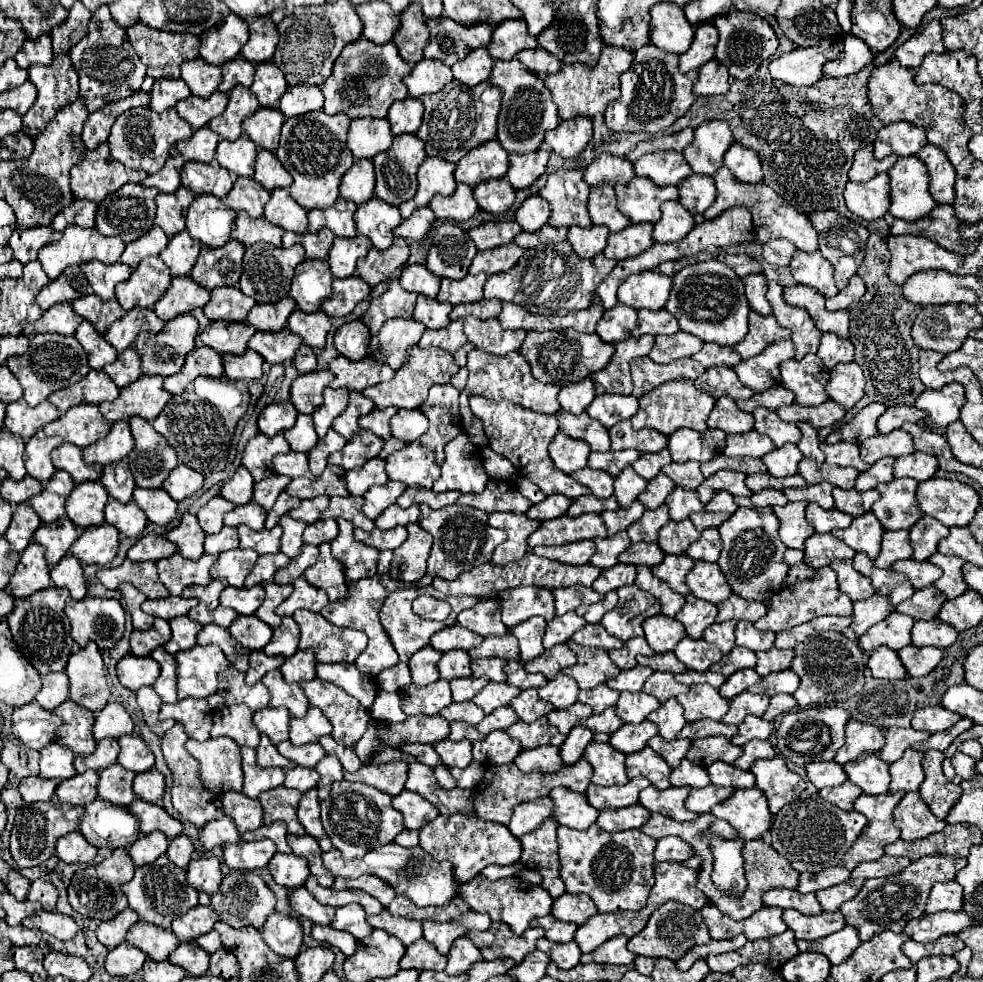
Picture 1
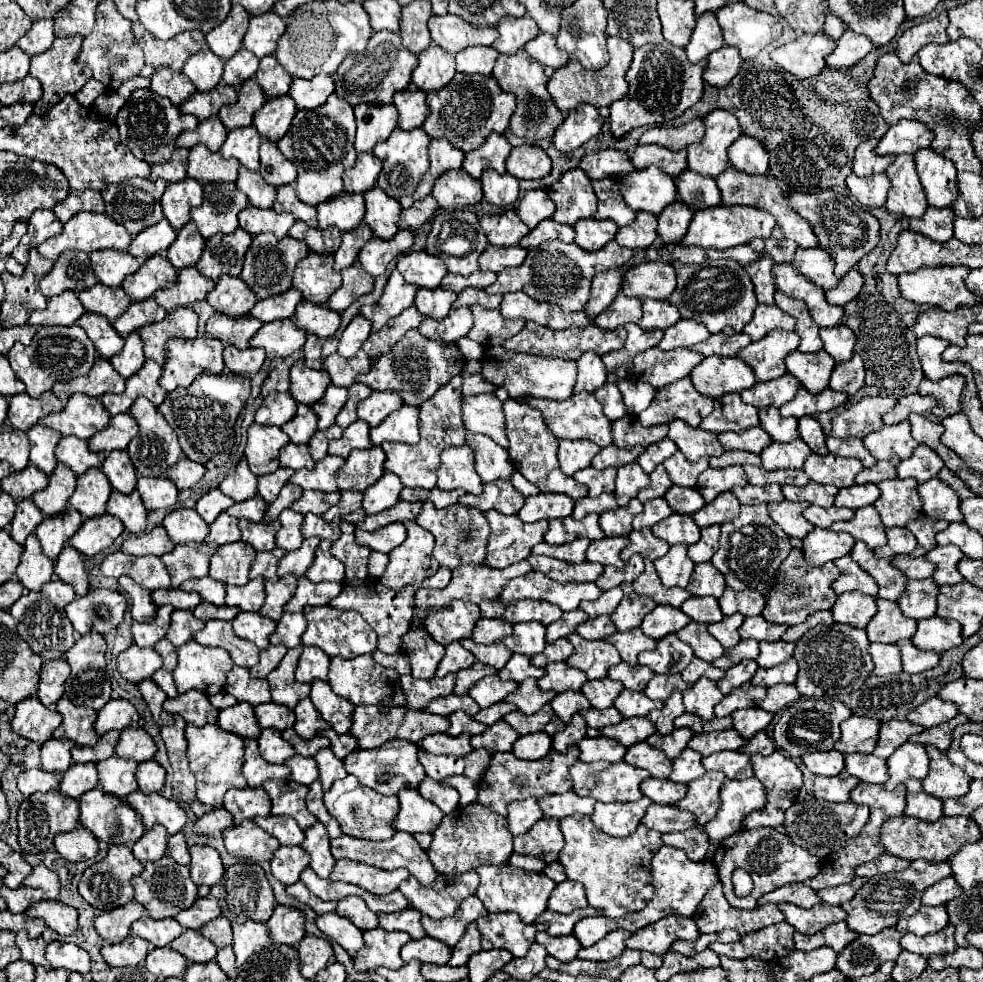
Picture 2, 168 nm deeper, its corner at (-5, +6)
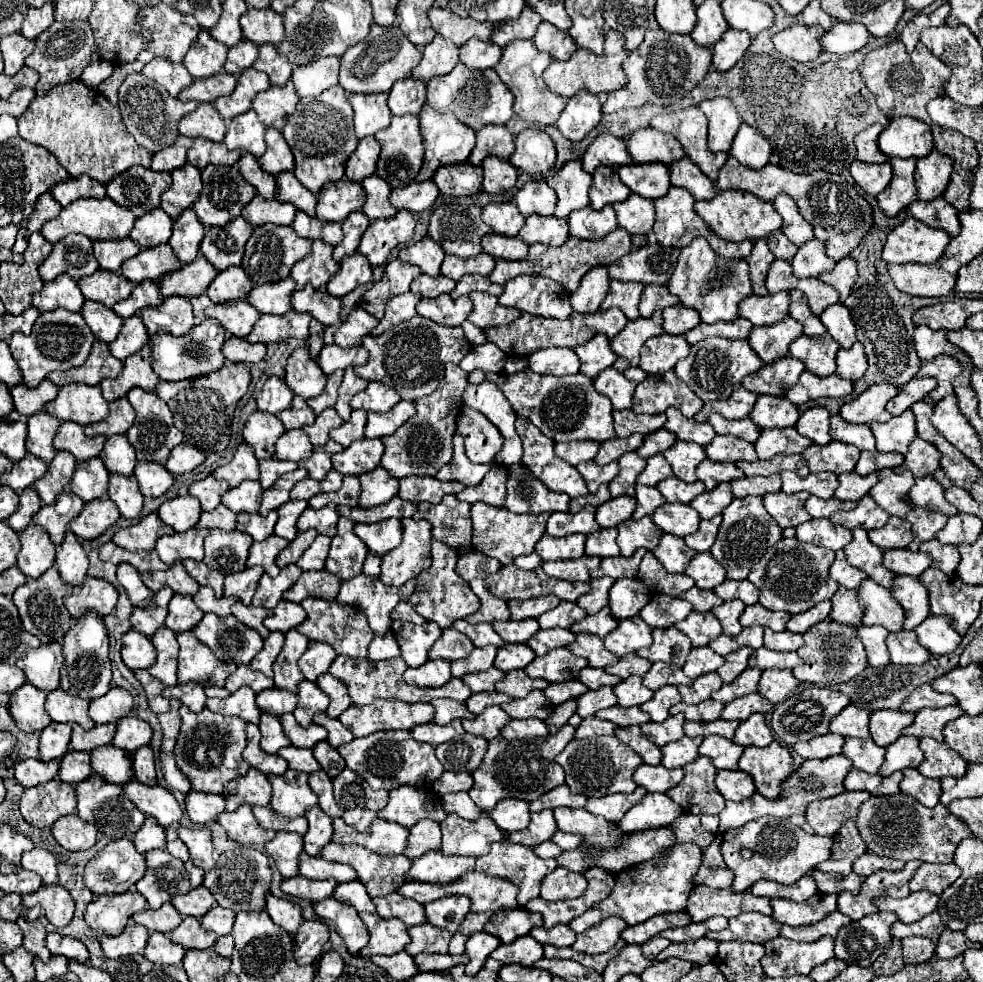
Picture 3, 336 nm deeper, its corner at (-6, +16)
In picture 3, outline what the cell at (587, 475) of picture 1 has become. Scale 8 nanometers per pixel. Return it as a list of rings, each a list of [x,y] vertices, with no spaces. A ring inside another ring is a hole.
[[[591,460],[591,462],[579,464],[577,470],[579,470],[579,474],[583,476],[583,480],[585,480],[589,492],[597,492],[599,484],[609,484],[609,482],[617,476],[619,466],[617,466],[617,462],[611,462],[611,464],[607,464],[607,466],[599,466],[599,464],[595,464],[595,462]]]

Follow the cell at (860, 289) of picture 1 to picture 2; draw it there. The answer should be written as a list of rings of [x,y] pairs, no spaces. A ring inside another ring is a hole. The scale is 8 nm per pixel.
[[[850,270],[834,290],[828,290],[826,292],[826,300],[830,304],[836,304],[836,306],[844,306],[848,304],[864,286],[864,278],[858,270]]]

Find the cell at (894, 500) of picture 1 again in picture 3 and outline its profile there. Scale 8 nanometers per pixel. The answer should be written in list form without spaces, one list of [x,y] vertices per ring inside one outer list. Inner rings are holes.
[[[881,470],[879,482],[869,490],[869,496],[891,516],[905,516],[913,508],[909,500],[913,482],[915,478],[907,470],[903,470],[901,474],[895,474],[893,470]]]

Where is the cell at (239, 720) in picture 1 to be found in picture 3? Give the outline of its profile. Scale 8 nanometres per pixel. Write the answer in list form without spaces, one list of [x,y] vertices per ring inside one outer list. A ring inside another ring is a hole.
[[[247,686],[239,688],[237,692],[233,692],[229,698],[207,698],[207,708],[211,712],[219,712],[223,716],[237,716],[245,722],[257,724],[259,722],[259,708],[255,704],[255,692]]]

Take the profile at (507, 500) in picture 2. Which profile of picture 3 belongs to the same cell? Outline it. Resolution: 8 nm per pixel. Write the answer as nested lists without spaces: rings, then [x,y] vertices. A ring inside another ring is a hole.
[[[495,466],[491,472],[487,472],[487,476],[483,478],[481,484],[477,486],[467,486],[463,492],[457,494],[459,500],[475,504],[475,502],[485,502],[491,506],[503,506],[503,500],[507,496],[507,470],[503,466]]]

